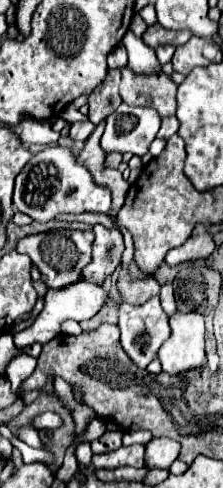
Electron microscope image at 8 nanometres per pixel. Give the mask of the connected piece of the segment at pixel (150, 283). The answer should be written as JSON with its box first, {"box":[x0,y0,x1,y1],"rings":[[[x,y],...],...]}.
{"box":[117,230,161,304],"rings":[[[121,230],[121,232],[123,232],[123,238],[125,238],[125,252],[123,252],[123,264],[121,264],[123,268],[121,268],[121,274],[119,274],[119,280],[117,280],[117,290],[119,290],[119,294],[123,296],[125,302],[145,304],[147,298],[159,294],[161,286],[155,278],[143,278],[143,280],[131,278],[129,264],[133,260],[133,240],[131,240],[131,234],[127,234],[127,230]]]}

